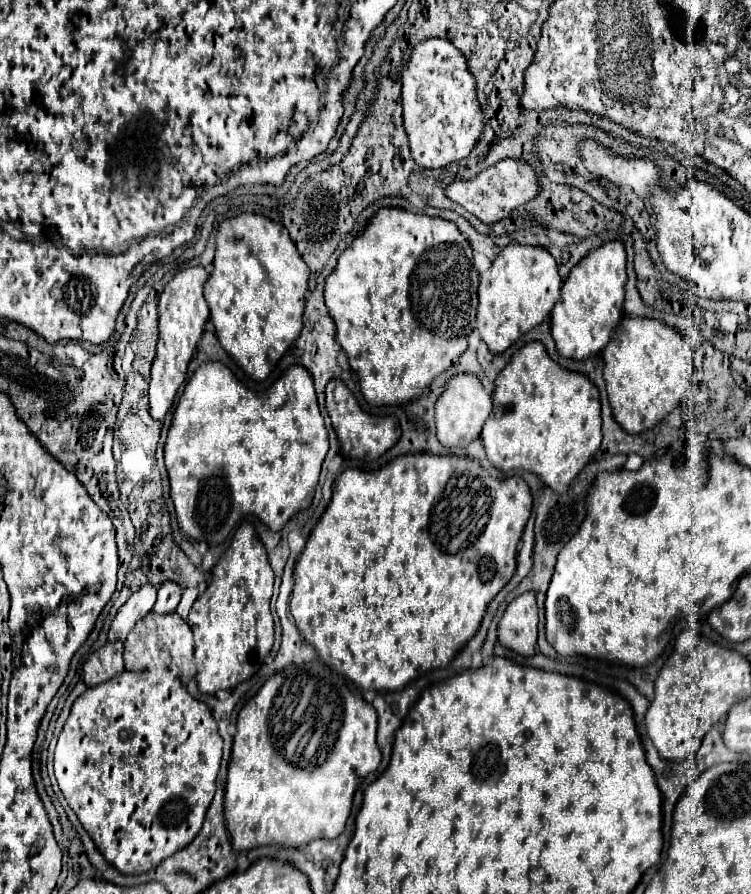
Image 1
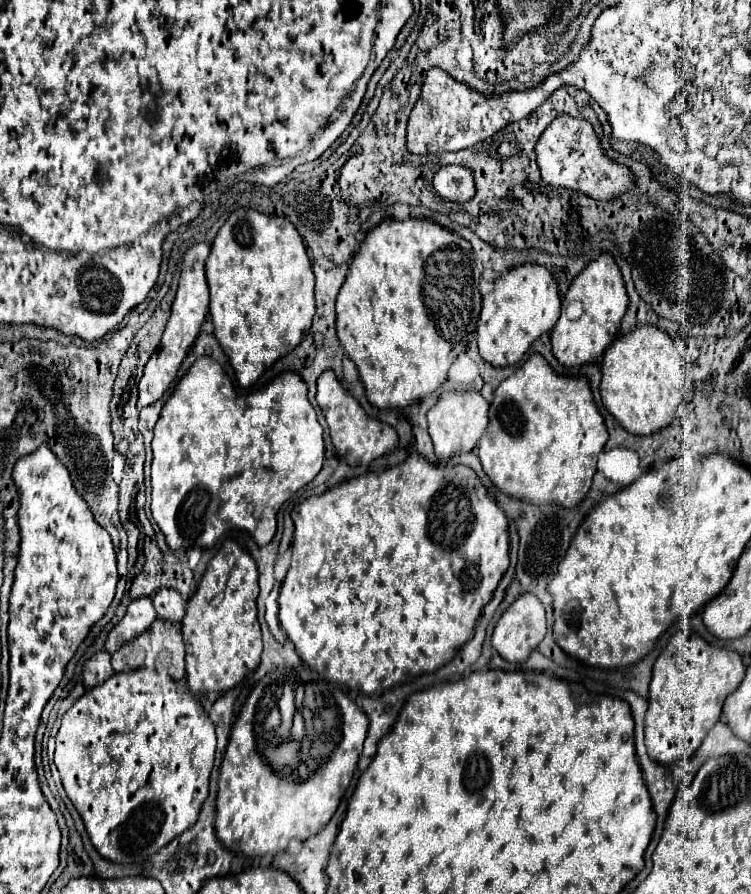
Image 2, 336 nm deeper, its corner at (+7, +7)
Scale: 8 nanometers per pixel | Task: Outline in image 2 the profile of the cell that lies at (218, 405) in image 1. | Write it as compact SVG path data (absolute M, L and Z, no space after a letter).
M199 357L189 371L183 375L183 379L175 385L173 395L165 401L163 409L161 409L161 417L155 425L155 437L153 437L153 463L151 463L151 487L153 487L153 501L151 501L151 513L155 523L159 525L159 529L163 531L167 545L171 549L191 549L191 547L213 547L217 543L217 539L225 533L227 527L235 525L241 529L247 529L257 545L267 545L275 531L277 531L277 511L285 503L287 495L297 493L303 485L307 485L309 481L313 481L317 477L317 473L323 467L323 459L325 459L325 443L323 443L323 427L317 421L315 409L307 399L307 387L303 383L303 379L295 373L295 371L285 371L276 376L261 389L255 393L239 395L233 387L233 383L229 383L229 377L225 375L225 371L221 369L221 365L217 361L213 361L211 357Z

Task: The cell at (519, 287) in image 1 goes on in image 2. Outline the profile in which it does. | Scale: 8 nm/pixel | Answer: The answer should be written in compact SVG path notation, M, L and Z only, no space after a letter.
M523 263L507 269L495 279L495 289L483 297L483 309L477 321L477 341L481 357L493 367L507 367L527 353L531 343L551 331L561 313L561 295L553 275L539 265Z

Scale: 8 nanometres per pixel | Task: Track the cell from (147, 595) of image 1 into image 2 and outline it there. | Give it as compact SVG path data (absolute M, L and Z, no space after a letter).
M141 597L135 599L133 603L129 603L127 613L123 615L123 619L111 629L111 633L107 635L105 641L105 649L109 653L115 653L123 643L135 639L141 631L145 631L145 627L149 627L149 623L153 623L155 619L155 611L151 605L151 597Z

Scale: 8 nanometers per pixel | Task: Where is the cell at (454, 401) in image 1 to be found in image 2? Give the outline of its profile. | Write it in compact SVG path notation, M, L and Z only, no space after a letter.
M447 391L447 393L441 393L435 407L427 413L429 435L433 439L437 459L445 461L453 455L471 451L477 445L479 437L483 435L483 431L489 423L487 413L489 413L489 403L481 397L479 391Z

